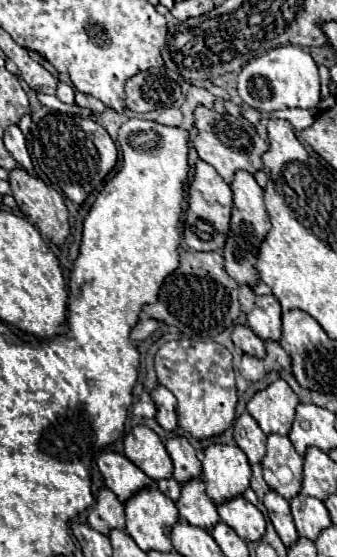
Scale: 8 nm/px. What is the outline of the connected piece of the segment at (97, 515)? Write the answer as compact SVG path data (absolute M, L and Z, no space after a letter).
M100 488L96 506L88 514L88 524L94 530L100 530L100 534L108 534L112 528L124 530L124 504L118 500L118 496L110 488Z

